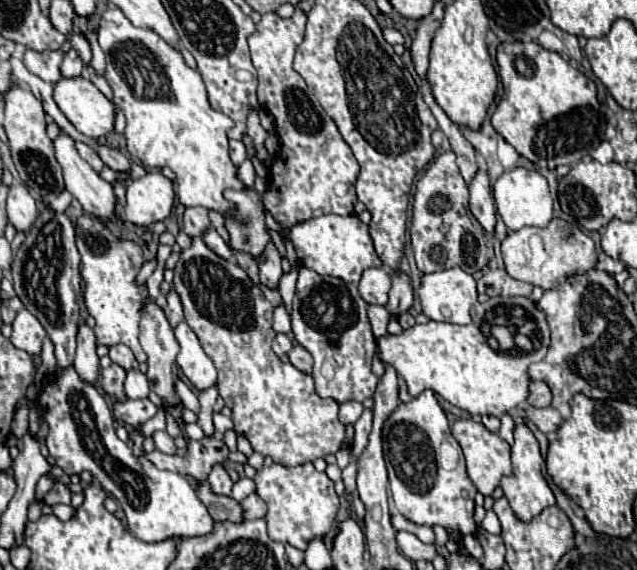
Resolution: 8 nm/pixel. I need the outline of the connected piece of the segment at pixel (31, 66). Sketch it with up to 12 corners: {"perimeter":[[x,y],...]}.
{"perimeter":[[62,51],[24,53],[30,73],[48,83],[62,79]]}

